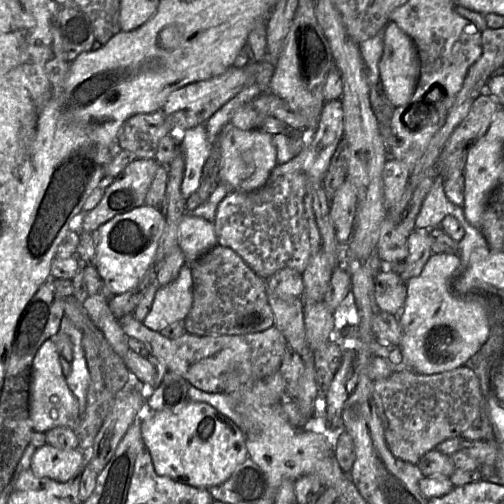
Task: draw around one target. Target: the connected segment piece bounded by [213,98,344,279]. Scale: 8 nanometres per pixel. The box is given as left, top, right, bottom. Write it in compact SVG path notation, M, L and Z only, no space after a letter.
M341 98L334 100L325 100L321 110L318 126L316 127L314 132L307 133L308 140L306 146L296 157L294 157L292 160L284 164L277 164L276 167L272 170L267 182L262 188L254 192L248 192L248 193L231 192L218 205L216 215L213 220L218 243L220 245L227 246L233 249L234 251L236 251L244 259L244 261L256 272L256 274L258 274L263 279L268 279L275 272L283 268L292 268L300 273L303 273L308 263L310 262L311 258L313 257L313 255L322 247L321 233L318 228L314 206L313 206L313 194L314 194L314 189L318 188L324 180L324 177L329 169L333 154L335 153L335 150L339 142L343 138L343 134L344 134L343 130L344 130L344 111L343 111L343 104Z

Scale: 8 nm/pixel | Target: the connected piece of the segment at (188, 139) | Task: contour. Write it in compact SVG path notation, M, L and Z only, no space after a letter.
M200 123L183 133L178 146L185 161L181 192L184 198L197 192L201 182L202 170L212 151L205 123Z

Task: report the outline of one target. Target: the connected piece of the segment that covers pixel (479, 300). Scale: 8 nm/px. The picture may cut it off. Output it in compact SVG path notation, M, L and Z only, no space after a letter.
M432 253L420 274L407 282L406 301L399 313L402 337L398 346L417 374L436 374L465 365L490 336L494 298L457 294L453 282L463 268L458 254Z

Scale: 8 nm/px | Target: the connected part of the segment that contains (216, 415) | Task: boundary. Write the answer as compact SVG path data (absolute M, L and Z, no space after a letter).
M188 400L177 410L148 412L141 416L140 424L156 474L183 484L208 490L224 483L248 459L244 432L230 418L204 402Z

